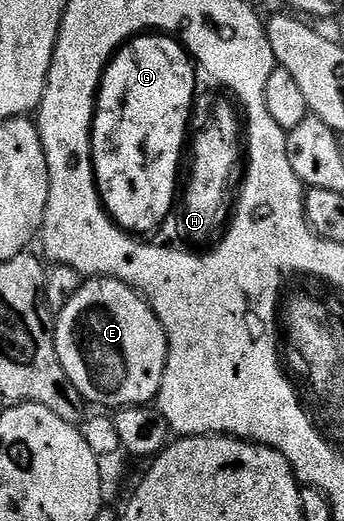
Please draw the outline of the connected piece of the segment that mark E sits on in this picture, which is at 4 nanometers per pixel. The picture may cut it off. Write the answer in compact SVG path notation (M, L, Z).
M110 277L88 278L83 287L77 289L73 301L57 313L55 348L61 369L65 369L69 381L88 404L100 403L103 409L122 409L151 405L158 400L167 360L167 334L154 309L128 283Z

